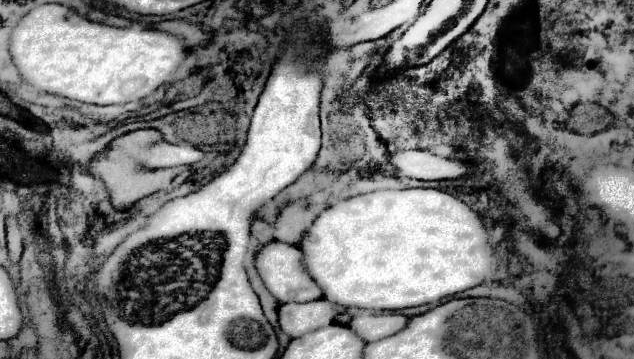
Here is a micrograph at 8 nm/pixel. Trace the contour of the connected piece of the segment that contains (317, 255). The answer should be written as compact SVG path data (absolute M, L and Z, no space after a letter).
M424 188L380 190L380 192L370 192L370 194L360 194L360 196L354 196L354 198L340 200L338 204L334 204L334 206L326 208L324 212L318 214L318 218L312 222L312 226L302 236L300 250L304 254L302 264L304 264L306 272L310 274L310 278L322 288L322 292L324 292L322 298L324 300L334 302L338 306L356 306L356 308L366 308L366 310L402 310L402 308L422 306L422 304L436 306L442 298L454 296L458 292L474 288L474 286L482 284L484 280L492 278L494 272L496 272L496 266L498 266L496 250L490 246L488 232L484 228L484 222L478 218L478 214L474 214L474 210L468 204L464 204L462 200L454 198L448 192L442 192L442 190L424 190Z

